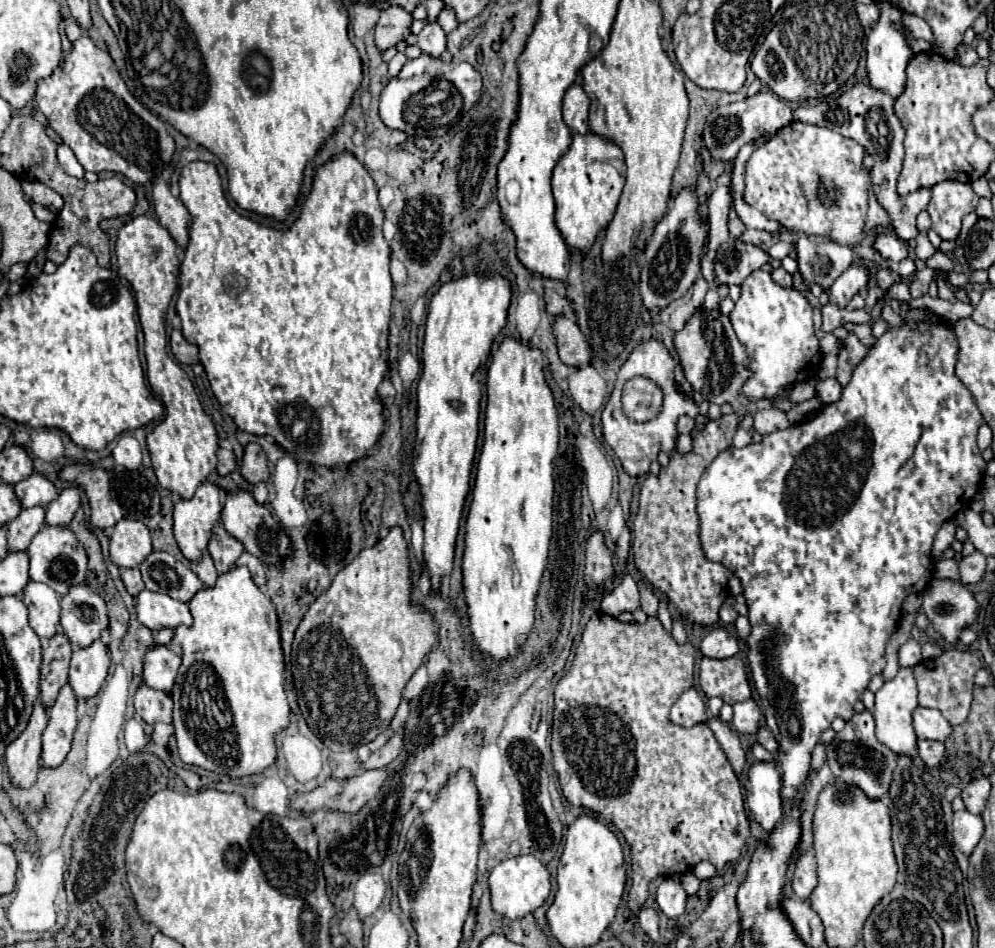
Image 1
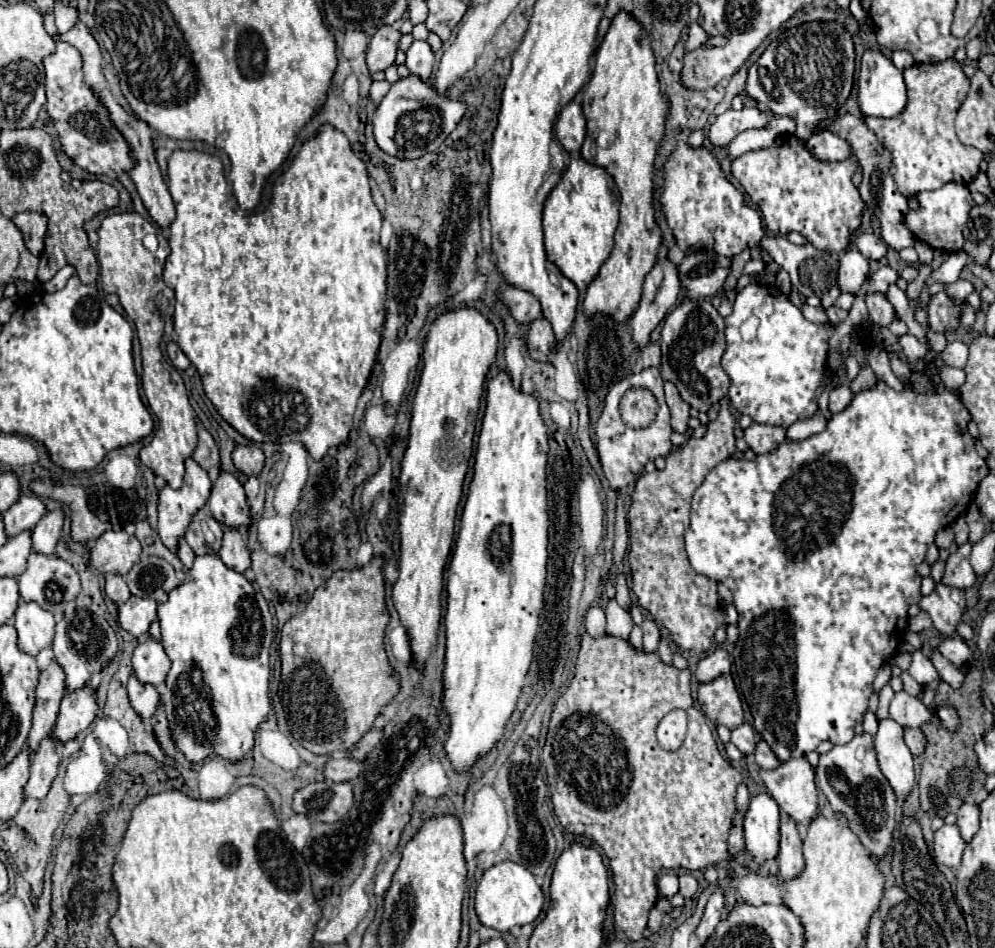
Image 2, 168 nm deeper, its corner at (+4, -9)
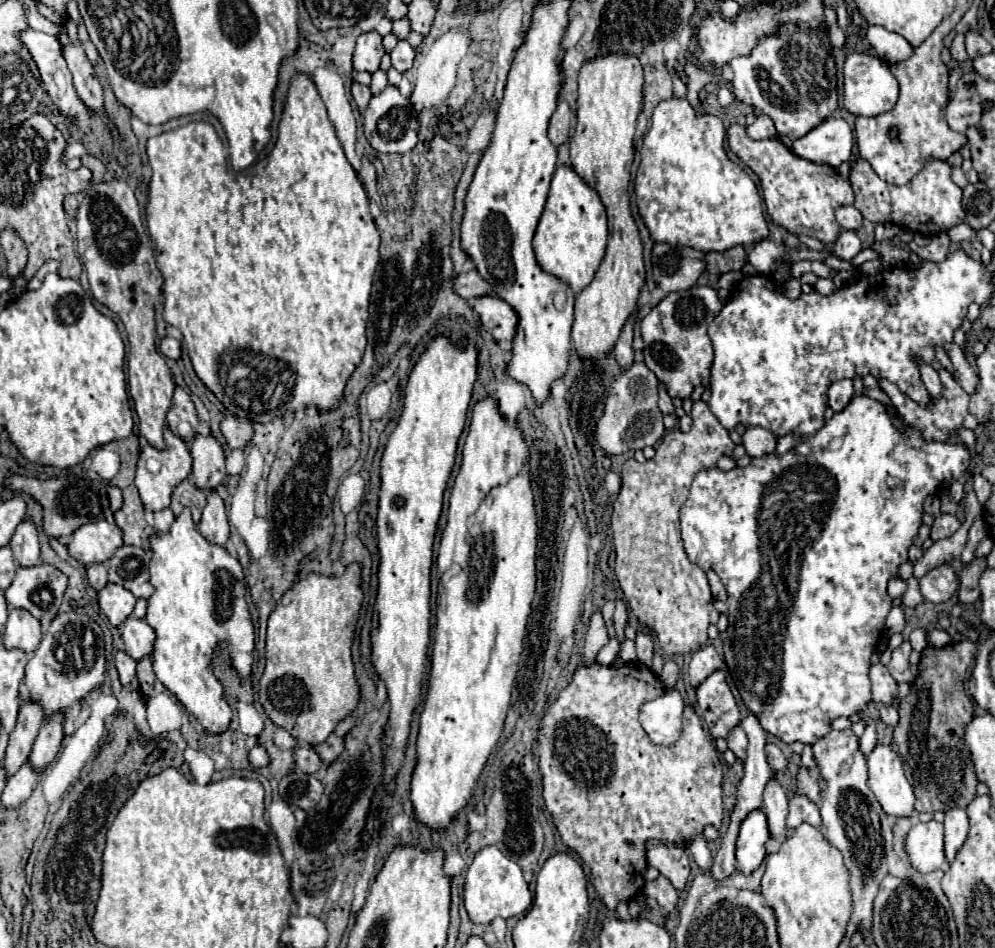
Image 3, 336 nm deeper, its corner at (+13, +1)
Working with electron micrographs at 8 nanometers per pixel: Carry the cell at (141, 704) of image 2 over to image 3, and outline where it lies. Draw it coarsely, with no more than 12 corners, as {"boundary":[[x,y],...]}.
{"boundary":[[118,651],[114,657],[120,683],[136,679],[136,661]]}

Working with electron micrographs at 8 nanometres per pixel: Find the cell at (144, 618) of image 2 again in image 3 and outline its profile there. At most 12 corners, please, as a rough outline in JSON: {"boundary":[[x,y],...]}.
{"boundary":[[108,583],[98,607],[116,627],[134,611],[136,597]]}

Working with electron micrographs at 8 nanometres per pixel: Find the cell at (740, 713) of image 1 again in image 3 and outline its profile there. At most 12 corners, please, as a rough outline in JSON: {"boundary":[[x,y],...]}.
{"boundary":[[742,727],[728,737],[730,751],[744,761],[748,737]]}

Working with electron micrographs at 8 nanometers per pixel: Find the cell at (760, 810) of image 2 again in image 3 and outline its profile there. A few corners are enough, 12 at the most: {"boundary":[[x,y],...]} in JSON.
{"boundary":[[752,811],[740,825],[736,869],[750,875],[766,857],[768,823]]}

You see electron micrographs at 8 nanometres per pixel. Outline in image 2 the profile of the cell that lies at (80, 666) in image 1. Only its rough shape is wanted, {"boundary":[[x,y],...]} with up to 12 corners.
{"boundary":[[91,685],[67,691],[53,727],[59,741],[73,739],[97,717]]}

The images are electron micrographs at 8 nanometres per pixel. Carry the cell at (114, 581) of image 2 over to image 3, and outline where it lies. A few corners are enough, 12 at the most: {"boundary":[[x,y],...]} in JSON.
{"boundary":[[102,563],[86,567],[88,585],[100,591],[108,583]]}

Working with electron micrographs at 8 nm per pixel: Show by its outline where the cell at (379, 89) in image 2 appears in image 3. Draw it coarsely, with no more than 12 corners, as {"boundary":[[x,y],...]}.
{"boundary":[[354,83],[352,97],[364,113],[370,101],[370,87]]}

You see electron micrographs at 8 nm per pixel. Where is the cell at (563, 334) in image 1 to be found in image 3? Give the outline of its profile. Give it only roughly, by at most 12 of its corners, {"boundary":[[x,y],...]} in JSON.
{"boundary":[[480,295],[472,309],[496,341],[512,341],[516,313]]}

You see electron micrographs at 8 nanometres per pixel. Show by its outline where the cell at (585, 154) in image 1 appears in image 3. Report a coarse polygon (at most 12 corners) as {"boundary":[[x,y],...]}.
{"boundary":[[572,167],[552,177],[538,265],[580,293],[606,253],[606,211]]}

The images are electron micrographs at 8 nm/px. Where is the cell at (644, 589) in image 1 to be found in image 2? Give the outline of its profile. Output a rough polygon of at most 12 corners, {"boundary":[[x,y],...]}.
{"boundary":[[651,617],[643,619],[643,649],[655,651],[659,627]]}

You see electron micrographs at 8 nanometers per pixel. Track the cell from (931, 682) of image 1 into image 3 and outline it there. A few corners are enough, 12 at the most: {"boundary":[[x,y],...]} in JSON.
{"boundary":[[910,643],[892,651],[886,665],[896,683],[910,683]]}

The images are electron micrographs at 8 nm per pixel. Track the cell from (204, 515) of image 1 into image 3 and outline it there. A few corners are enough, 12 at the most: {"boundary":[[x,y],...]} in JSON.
{"boundary":[[168,427],[164,449],[142,443],[136,487],[144,507],[168,507],[192,471],[188,445]]}

